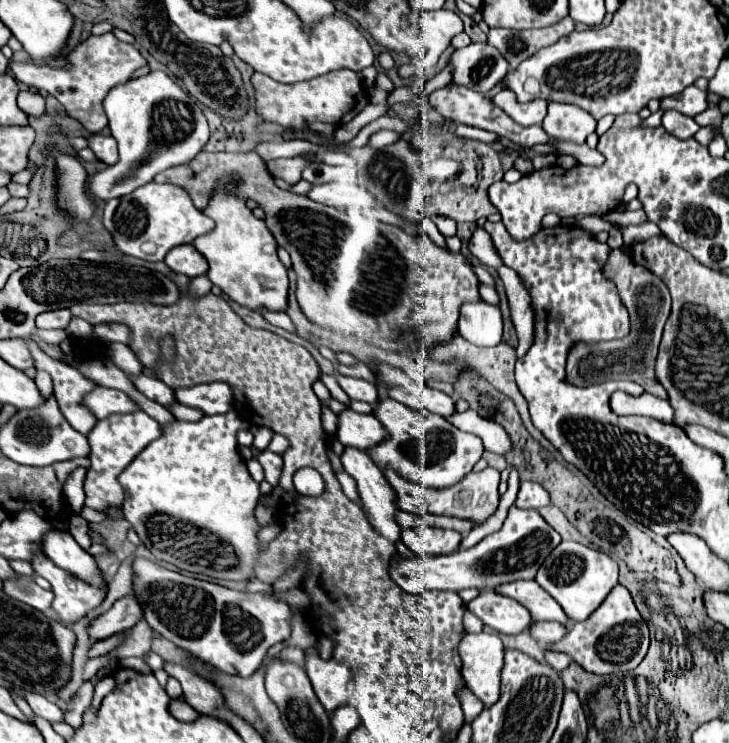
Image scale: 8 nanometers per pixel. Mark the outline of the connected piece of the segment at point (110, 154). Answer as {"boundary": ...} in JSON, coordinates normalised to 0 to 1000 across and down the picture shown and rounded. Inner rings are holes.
{"boundary":[[[125,182],[119,187],[119,198],[130,206],[133,217],[144,219],[144,222],[155,222],[160,219],[160,192],[155,184],[144,184],[144,182]]]}

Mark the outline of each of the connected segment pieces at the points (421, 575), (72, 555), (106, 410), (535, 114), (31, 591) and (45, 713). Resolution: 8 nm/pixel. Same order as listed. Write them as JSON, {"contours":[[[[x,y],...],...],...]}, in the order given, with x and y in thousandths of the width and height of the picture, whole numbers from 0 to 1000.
{"contours":[[[[704,680],[687,715],[665,723],[654,734],[624,742],[619,747],[597,747],[597,750],[545,747],[539,758],[534,758],[534,774],[553,795],[569,801],[594,793],[599,795],[632,795],[641,790],[679,793],[690,785],[712,779],[734,779],[739,760],[767,734],[767,728],[770,728],[767,717],[759,709],[753,709],[737,688],[731,685],[717,688]]],[[[84,712],[64,715],[64,720],[59,720],[59,742],[78,763],[86,763],[97,774],[111,777],[128,787],[144,790],[141,771],[133,763],[130,752],[103,731],[95,715]]],[[[132,521],[125,529],[114,534],[114,545],[133,561],[144,564],[155,556],[182,556],[188,545],[166,526],[147,521]]],[[[684,122],[676,131],[676,139],[687,144],[712,168],[742,168],[750,144],[750,139],[742,133],[728,139],[712,139],[701,122]]],[[[21,774],[21,779],[4,782],[4,798],[15,806],[43,814],[51,822],[64,822],[73,812],[73,795],[56,793],[45,782],[45,777],[34,777],[34,774]]],[[[32,930],[32,935],[34,935],[34,941],[37,941],[37,946],[43,949],[43,954],[45,954],[48,962],[64,968],[67,973],[86,968],[86,957],[84,957],[73,943],[67,943],[62,935],[43,933],[43,930]]]]}

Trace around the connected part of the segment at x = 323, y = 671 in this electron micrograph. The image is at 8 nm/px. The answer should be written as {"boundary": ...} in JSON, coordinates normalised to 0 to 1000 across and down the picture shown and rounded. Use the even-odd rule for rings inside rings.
{"boundary":[[[421,882],[418,903],[429,919],[435,941],[451,960],[479,946],[476,922],[484,914],[484,903],[476,898],[476,892],[465,892],[462,887],[446,890],[438,882]]]}

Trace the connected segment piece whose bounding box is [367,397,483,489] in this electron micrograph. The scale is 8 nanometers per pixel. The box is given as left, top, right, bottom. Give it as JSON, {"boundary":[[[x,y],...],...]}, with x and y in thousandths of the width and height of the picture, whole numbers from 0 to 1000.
{"boundary":[[[534,534],[517,542],[512,559],[528,572],[534,588],[517,602],[506,604],[503,610],[512,615],[517,626],[539,629],[550,642],[561,647],[594,658],[616,655],[627,650],[635,639],[641,639],[663,612],[663,596],[657,588],[630,580],[602,559],[558,550],[556,545]]]}

